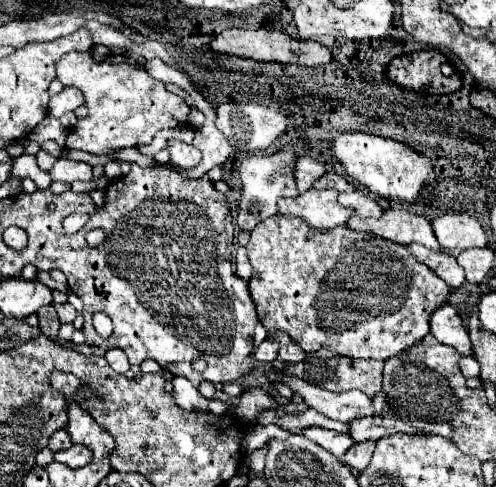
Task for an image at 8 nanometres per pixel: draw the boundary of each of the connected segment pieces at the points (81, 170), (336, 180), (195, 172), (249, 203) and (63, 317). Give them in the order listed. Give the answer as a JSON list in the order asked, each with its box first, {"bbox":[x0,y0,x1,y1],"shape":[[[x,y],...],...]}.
[{"bbox":[49,158,93,182],"shape":[[[57,158],[57,162],[53,164],[53,168],[49,170],[49,176],[53,182],[61,180],[61,182],[75,182],[75,180],[83,180],[83,182],[91,182],[93,180],[93,168],[85,162],[73,162],[67,158]]]},{"bbox":[313,171,356,191],"shape":[[[331,171],[325,173],[315,184],[313,184],[313,188],[317,190],[323,189],[335,189],[335,190],[349,190],[353,191],[356,189],[353,183],[352,186],[347,182],[345,178],[341,178],[341,176],[337,175],[335,172]]]},{"bbox":[183,90,235,178],"shape":[[[195,90],[190,93],[190,96],[194,100],[195,107],[205,116],[203,126],[199,130],[195,130],[195,138],[193,141],[194,146],[202,148],[202,160],[199,162],[197,168],[191,168],[191,170],[187,170],[183,174],[185,176],[191,176],[191,178],[201,178],[213,166],[225,164],[233,156],[235,148],[231,148],[231,144],[227,142],[227,138],[223,136],[223,132],[215,126],[215,108]]]},{"bbox":[237,150,299,232],"shape":[[[281,150],[273,156],[245,156],[245,160],[239,166],[239,174],[241,174],[241,202],[239,202],[239,216],[237,216],[237,226],[245,232],[251,232],[259,222],[267,220],[269,216],[277,214],[277,202],[279,198],[291,198],[297,196],[299,192],[295,190],[293,182],[291,182],[291,166],[295,162],[295,152],[291,150]]]},{"bbox":[53,304,77,322],"shape":[[[53,304],[53,306],[57,310],[57,314],[59,314],[59,322],[73,322],[75,320],[77,312],[75,312],[75,308],[71,304]]]}]

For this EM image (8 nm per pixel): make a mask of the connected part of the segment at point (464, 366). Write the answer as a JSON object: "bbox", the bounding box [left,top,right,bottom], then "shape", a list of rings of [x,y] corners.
{"bbox":[459,356,479,378],"shape":[[[461,356],[459,366],[461,366],[461,372],[463,372],[465,378],[479,376],[479,364],[477,364],[477,360],[473,356]]]}

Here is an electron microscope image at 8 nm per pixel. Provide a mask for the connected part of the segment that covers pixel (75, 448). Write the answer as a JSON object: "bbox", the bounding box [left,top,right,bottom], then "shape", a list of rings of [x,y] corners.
{"bbox":[53,444,91,468],"shape":[[[73,444],[67,450],[55,452],[53,460],[61,462],[61,464],[65,464],[69,468],[81,468],[81,466],[85,466],[85,464],[91,462],[91,452],[85,446],[81,446],[81,444]]]}

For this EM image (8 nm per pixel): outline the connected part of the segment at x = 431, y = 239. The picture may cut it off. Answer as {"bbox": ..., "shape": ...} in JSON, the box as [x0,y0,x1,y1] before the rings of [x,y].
{"bbox":[345,210,439,250],"shape":[[[385,210],[379,218],[353,216],[347,220],[345,226],[355,232],[369,232],[385,240],[393,240],[397,244],[419,242],[429,250],[439,250],[435,234],[431,232],[429,218],[407,210]]]}

